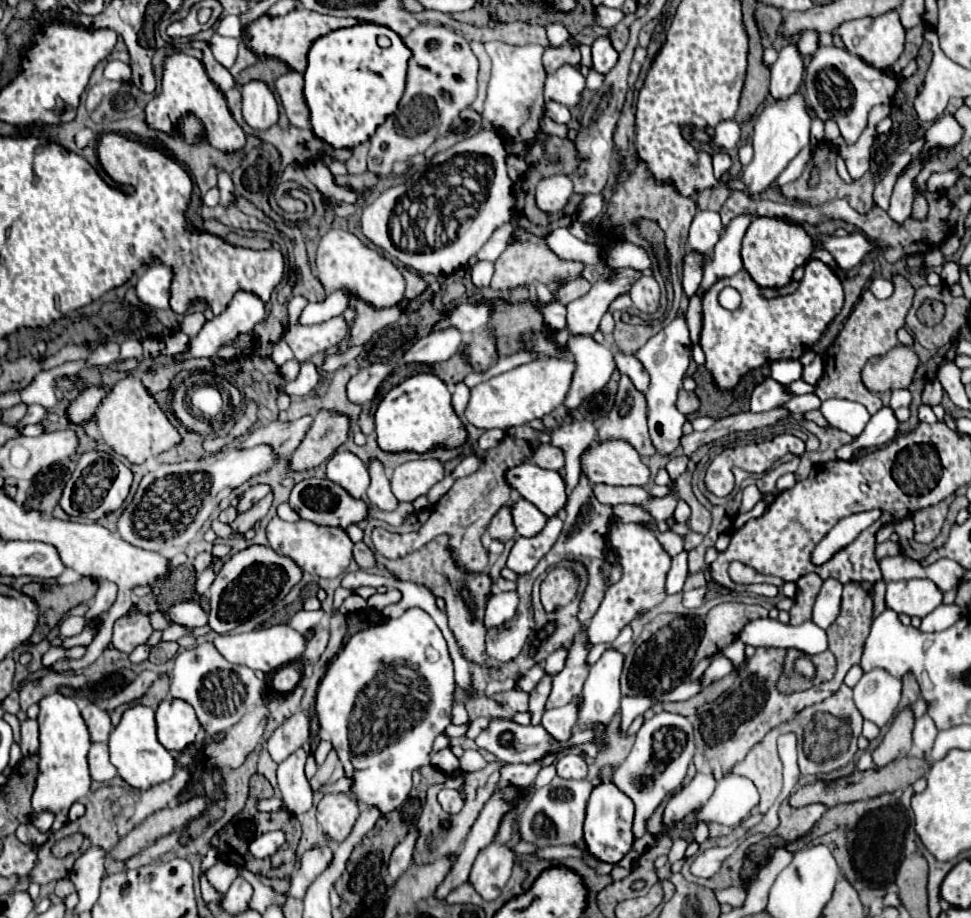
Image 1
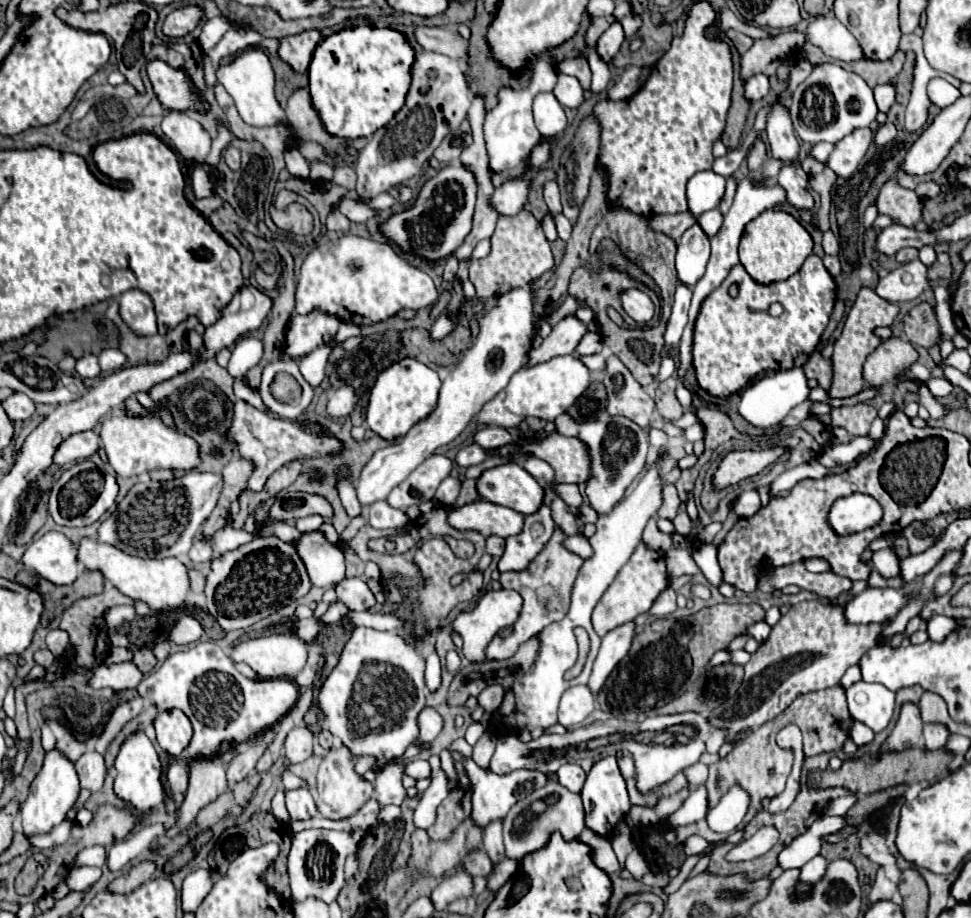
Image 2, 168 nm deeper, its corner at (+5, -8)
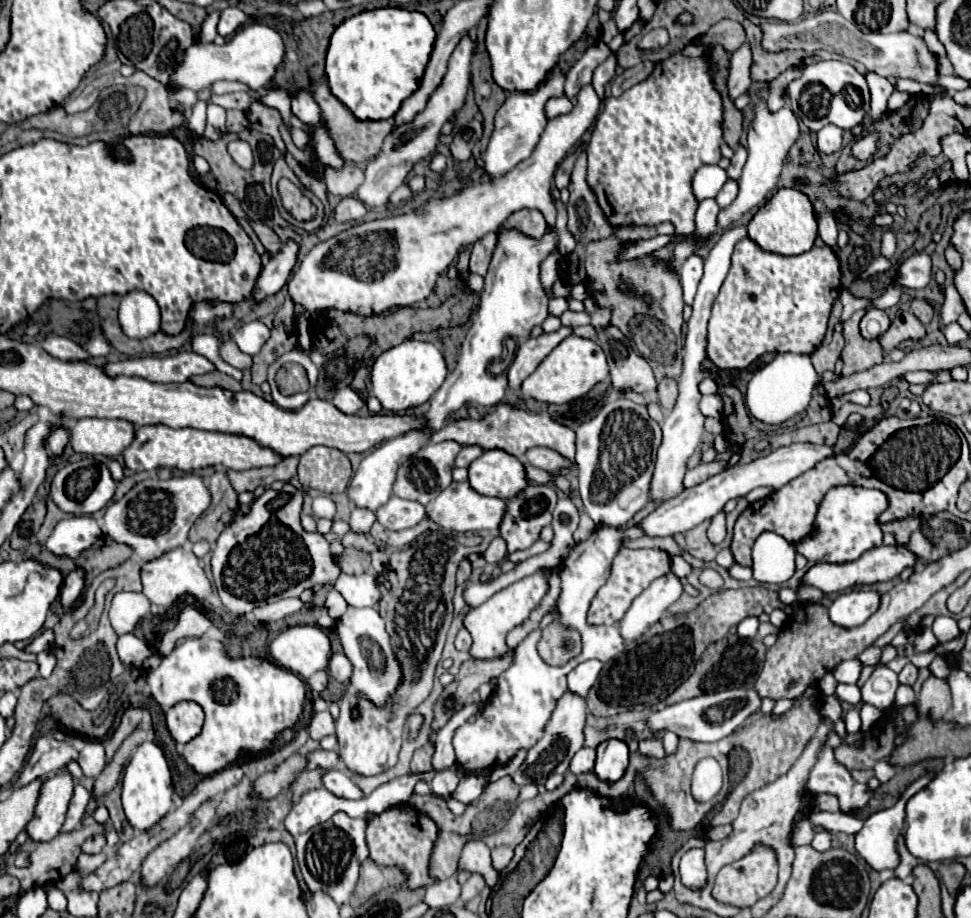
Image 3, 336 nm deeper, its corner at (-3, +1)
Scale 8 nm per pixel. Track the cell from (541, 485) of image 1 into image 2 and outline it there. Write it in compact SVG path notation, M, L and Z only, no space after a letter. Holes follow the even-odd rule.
M516 463L484 471L478 477L478 493L496 505L532 515L544 505L544 487Z

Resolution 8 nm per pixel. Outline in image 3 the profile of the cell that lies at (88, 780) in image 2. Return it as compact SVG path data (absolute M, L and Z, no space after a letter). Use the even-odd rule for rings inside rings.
M88 740L88 742L84 744L84 748L80 750L78 764L80 764L82 772L84 772L88 778L96 778L96 776L102 772L102 768L106 766L102 742L98 742L98 740Z

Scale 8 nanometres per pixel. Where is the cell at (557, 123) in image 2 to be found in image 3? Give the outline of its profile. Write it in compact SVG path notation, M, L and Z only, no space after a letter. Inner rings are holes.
M566 96L556 98L556 100L552 100L552 102L548 104L548 118L556 118L556 116L560 116L560 114L568 114L570 110L572 110L572 102L570 102Z

